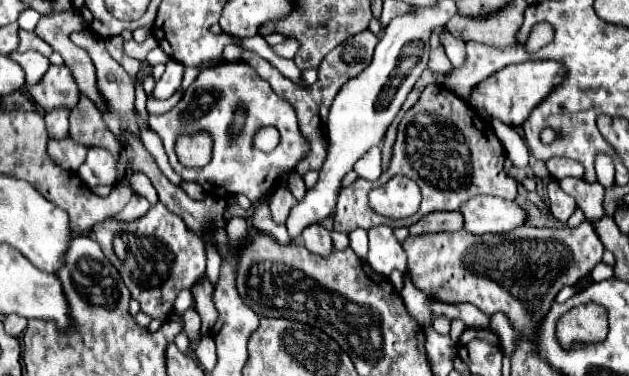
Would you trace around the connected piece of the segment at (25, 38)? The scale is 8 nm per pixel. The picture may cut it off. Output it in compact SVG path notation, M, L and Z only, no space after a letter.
M20 29L20 45L18 45L18 51L24 53L24 51L38 51L42 53L44 57L50 57L52 55L52 49L48 43L44 43L36 33L30 33L30 31L24 31Z

